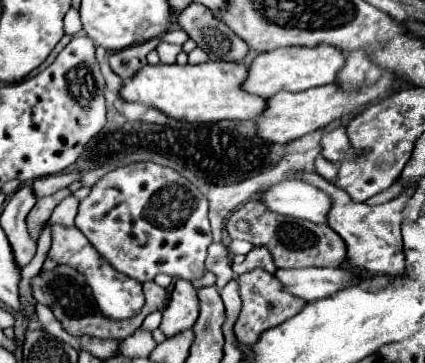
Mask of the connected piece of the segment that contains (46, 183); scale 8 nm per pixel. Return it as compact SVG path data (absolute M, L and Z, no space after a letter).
M60 172L60 174L52 174L52 176L42 176L30 182L36 198L44 198L50 196L62 188L68 188L72 182L78 180L76 172Z

